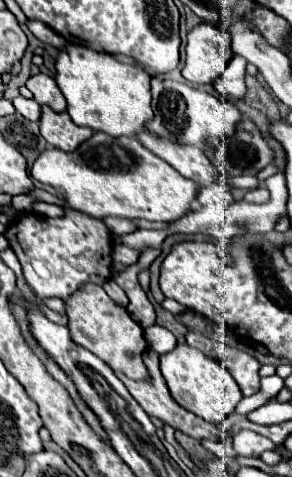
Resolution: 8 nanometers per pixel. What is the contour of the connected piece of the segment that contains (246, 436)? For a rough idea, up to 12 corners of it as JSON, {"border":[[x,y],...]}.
{"border":[[240,430],[232,438],[238,456],[256,458],[270,450],[270,440],[252,430]]}

